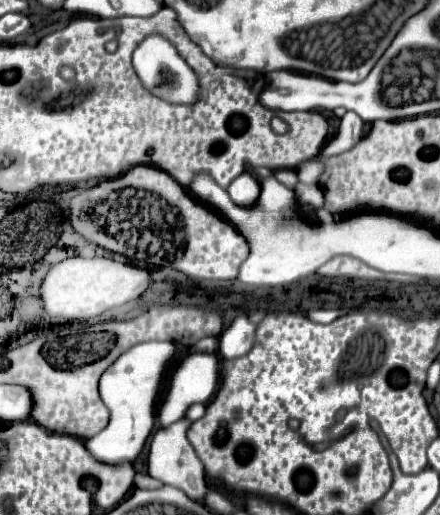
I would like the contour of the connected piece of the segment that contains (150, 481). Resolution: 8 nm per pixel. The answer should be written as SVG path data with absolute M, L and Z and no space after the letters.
M136 473L134 484L136 487L141 489L155 489L161 486L161 482L150 477L149 475L142 475Z

